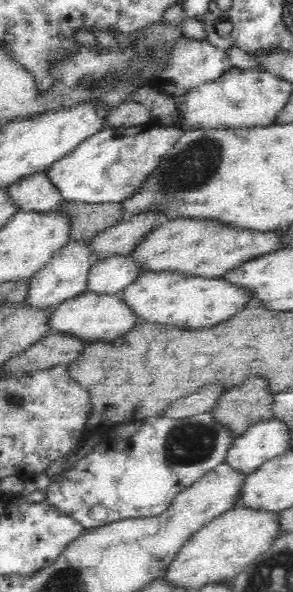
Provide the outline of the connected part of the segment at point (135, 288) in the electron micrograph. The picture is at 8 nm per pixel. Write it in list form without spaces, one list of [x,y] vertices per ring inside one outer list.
[[[180,269],[144,271],[132,284],[121,291],[126,303],[133,308],[139,322],[170,323],[184,329],[201,329],[229,320],[245,310],[254,297],[252,289],[232,283],[226,277],[188,275]]]

